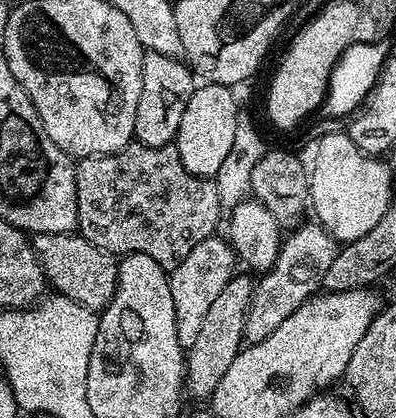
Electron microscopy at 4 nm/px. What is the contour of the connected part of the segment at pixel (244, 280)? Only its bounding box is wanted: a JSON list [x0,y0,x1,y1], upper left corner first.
[184,273,254,399]

